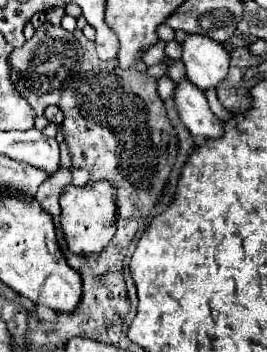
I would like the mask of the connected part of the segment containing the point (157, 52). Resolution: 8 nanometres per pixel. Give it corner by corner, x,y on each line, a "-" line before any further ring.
158,41
145,52
142,60
146,65
148,65
148,67
162,63
162,61
166,57
164,51
165,45
166,43
164,41

